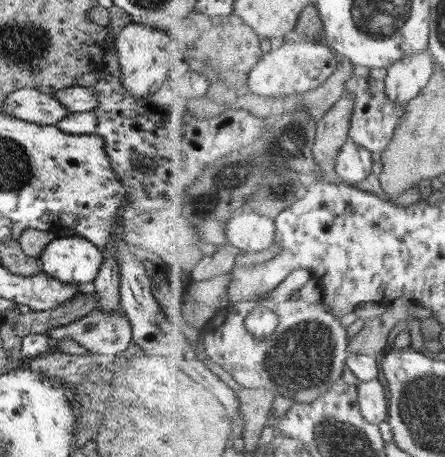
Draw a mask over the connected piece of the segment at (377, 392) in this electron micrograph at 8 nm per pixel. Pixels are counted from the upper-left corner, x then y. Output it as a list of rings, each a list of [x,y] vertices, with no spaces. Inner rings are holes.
[[[367,380],[359,384],[360,409],[367,421],[379,425],[388,421],[388,389],[381,381]]]

